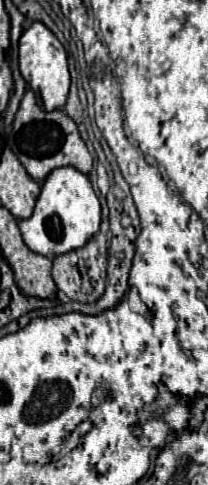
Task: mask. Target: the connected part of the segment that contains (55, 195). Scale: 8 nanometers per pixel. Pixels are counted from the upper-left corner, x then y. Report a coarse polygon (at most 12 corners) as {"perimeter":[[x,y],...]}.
{"perimeter":[[87,174],[45,178],[25,244],[53,258],[85,246],[101,206]]}

